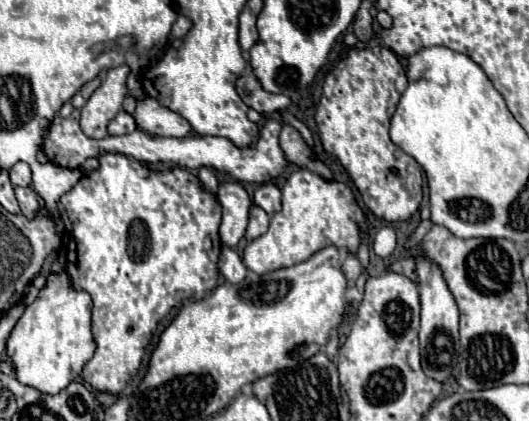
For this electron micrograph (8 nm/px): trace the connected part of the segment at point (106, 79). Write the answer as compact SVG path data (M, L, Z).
M127 65L113 67L103 75L103 83L80 109L80 128L91 139L103 139L107 135L109 121L121 111L127 95L125 81L131 69Z

